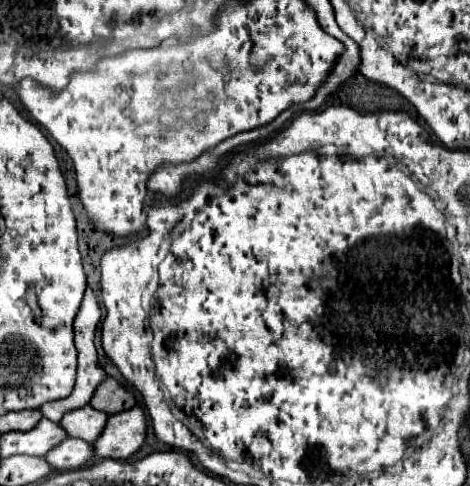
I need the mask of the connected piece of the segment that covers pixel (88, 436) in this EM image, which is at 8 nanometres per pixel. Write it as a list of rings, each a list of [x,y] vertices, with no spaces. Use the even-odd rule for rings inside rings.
[[[85,405],[81,409],[67,413],[61,419],[61,427],[69,433],[69,437],[93,443],[97,441],[97,437],[101,437],[101,429],[105,429],[105,419],[109,419],[107,413],[101,413],[99,409]]]

